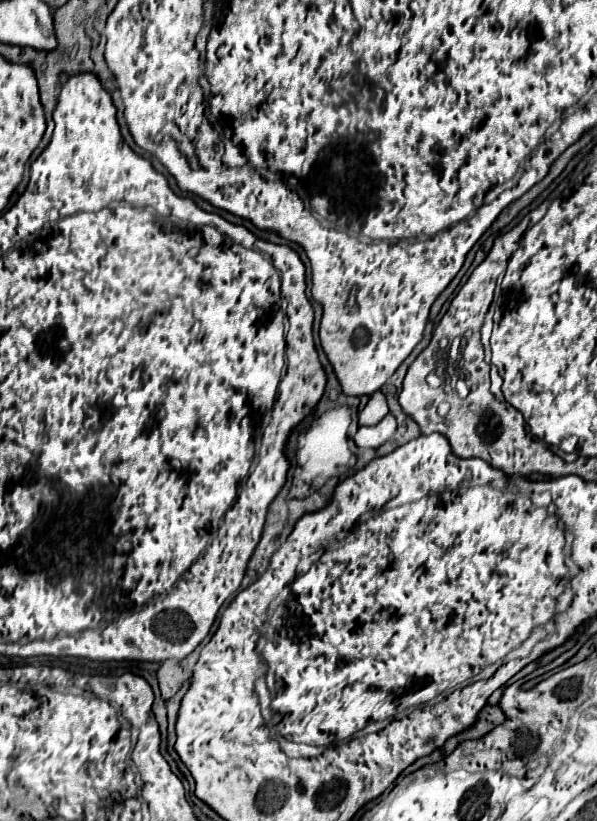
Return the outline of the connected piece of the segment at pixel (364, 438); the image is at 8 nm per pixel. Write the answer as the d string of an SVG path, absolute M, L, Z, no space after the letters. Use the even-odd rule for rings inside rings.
M387 414L379 426L364 426L359 427L357 436L355 436L355 442L361 446L361 448L379 448L383 446L397 430L397 422L391 414Z

